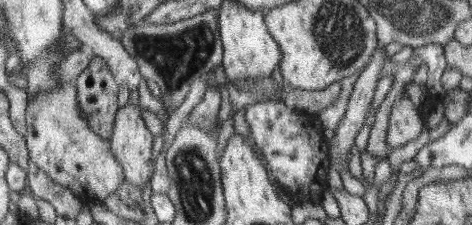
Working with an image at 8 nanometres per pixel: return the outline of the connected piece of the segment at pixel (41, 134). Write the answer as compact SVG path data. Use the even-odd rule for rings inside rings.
M65 83L63 88L40 94L27 105L28 153L33 163L53 181L87 200L103 201L124 183L121 163L111 151L109 140L98 137L81 118L76 87Z

